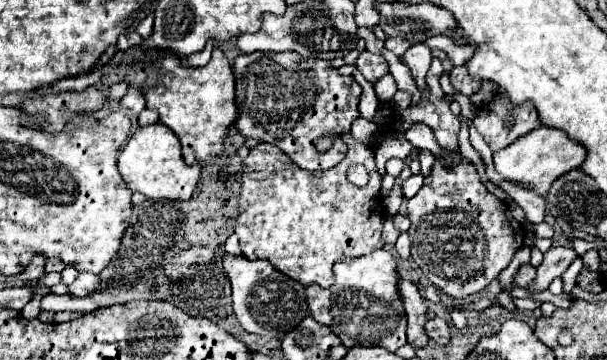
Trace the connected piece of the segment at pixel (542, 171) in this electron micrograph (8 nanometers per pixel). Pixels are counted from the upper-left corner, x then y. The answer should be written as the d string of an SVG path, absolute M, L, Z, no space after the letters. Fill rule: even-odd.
M538 127L530 131L526 137L522 137L522 141L514 141L510 149L502 149L494 153L494 169L502 175L502 179L510 183L546 195L550 185L570 169L578 169L584 157L586 157L586 149L574 139L570 139L564 131L552 127Z

